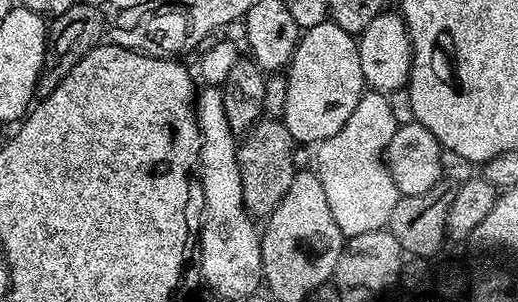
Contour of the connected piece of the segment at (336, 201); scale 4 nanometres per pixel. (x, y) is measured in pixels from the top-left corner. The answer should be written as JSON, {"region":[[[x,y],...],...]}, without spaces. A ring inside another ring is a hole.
{"region":[[[370,89],[360,97],[359,104],[349,117],[347,124],[338,133],[317,144],[318,167],[316,174],[320,185],[324,185],[324,197],[328,197],[328,209],[332,209],[332,217],[344,237],[372,233],[383,230],[390,222],[392,209],[396,209],[396,201],[400,198],[396,189],[396,181],[392,181],[392,173],[386,168],[386,146],[400,126],[400,119],[394,116],[394,107],[382,96],[378,89]]]}

